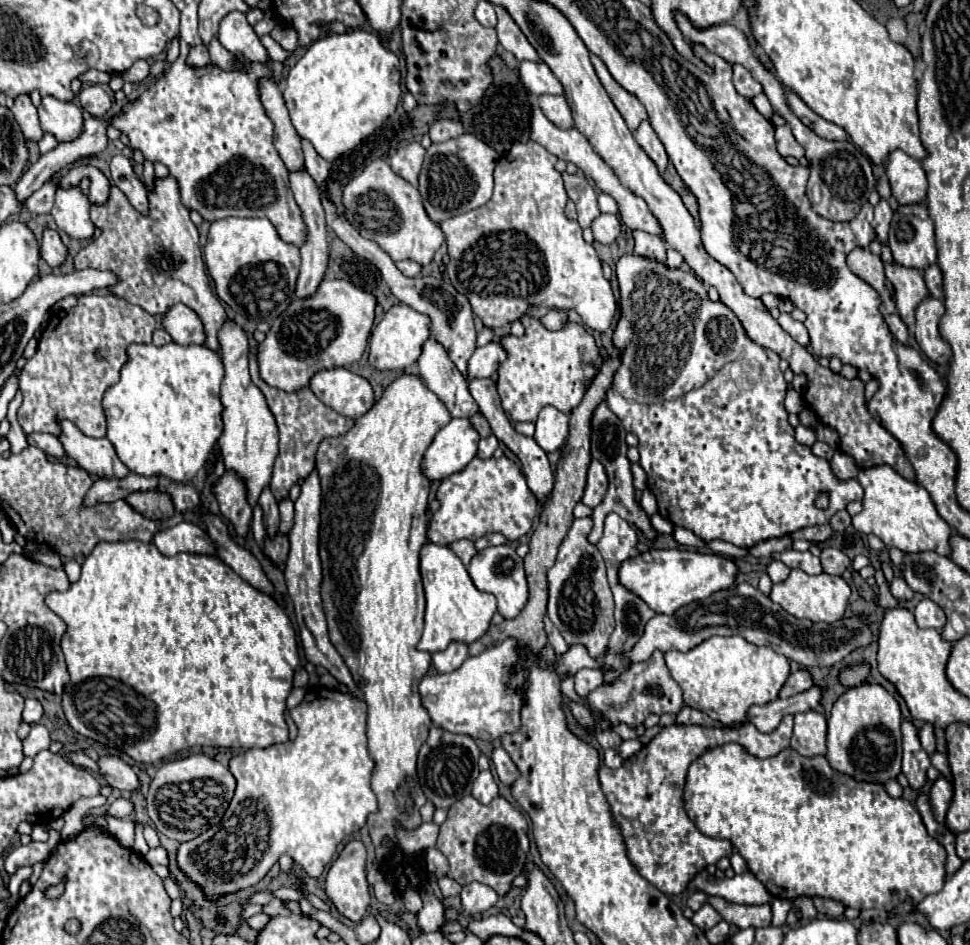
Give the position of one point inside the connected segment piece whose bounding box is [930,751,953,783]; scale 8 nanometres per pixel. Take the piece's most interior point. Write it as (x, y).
(939, 760)

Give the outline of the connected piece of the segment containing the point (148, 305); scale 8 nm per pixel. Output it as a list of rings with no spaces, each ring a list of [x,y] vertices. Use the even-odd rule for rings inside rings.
[[[171,175],[161,179],[155,177],[153,189],[147,197],[149,213],[141,215],[129,203],[125,193],[117,185],[111,185],[107,201],[91,205],[91,221],[97,229],[101,229],[101,235],[73,257],[73,265],[75,269],[113,271],[117,275],[117,283],[107,287],[109,293],[143,307],[151,315],[165,315],[175,303],[191,307],[203,321],[207,333],[205,347],[219,351],[217,331],[227,315],[209,285],[199,247],[199,233],[189,217],[189,209],[181,203],[177,179]],[[143,271],[151,271],[153,287],[143,283]]]

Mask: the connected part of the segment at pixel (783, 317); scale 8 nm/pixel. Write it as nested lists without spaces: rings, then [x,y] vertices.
[[[781,313],[777,321],[779,321],[779,325],[781,325],[797,343],[801,343],[803,347],[809,345],[809,335],[807,335],[805,325],[799,323],[799,321],[795,321],[795,319],[791,317],[791,313]]]

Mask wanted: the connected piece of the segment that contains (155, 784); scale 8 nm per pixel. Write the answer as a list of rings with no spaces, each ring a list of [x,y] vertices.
[[[197,753],[185,759],[165,763],[151,781],[147,793],[147,811],[157,831],[179,843],[199,837],[217,825],[229,807],[235,791],[235,777],[219,761]]]

